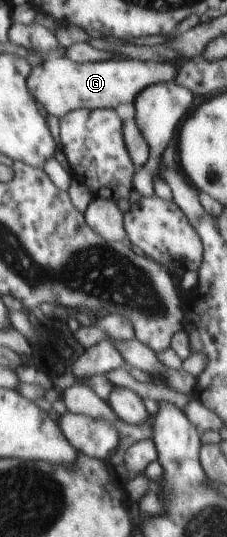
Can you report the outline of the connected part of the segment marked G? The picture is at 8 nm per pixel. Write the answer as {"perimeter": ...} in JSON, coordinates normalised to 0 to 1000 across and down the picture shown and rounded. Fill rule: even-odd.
{"perimeter":[[[216,106],[167,123],[137,125],[115,156],[154,188],[189,196],[207,214],[251,222],[335,203],[507,203],[515,196],[577,196],[661,158],[744,153],[784,134],[762,117],[648,117],[612,112],[524,110],[524,114],[432,114],[427,117],[339,117],[291,106]]]}

